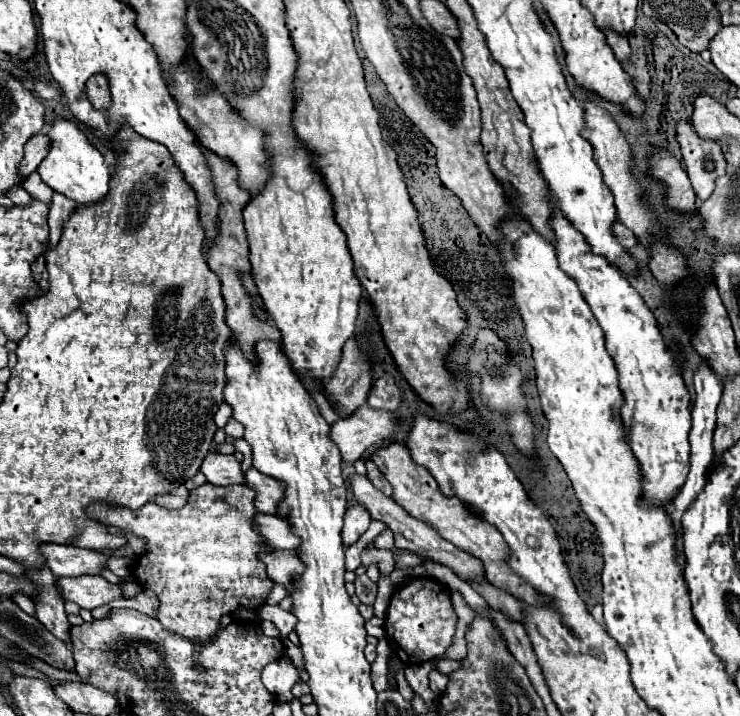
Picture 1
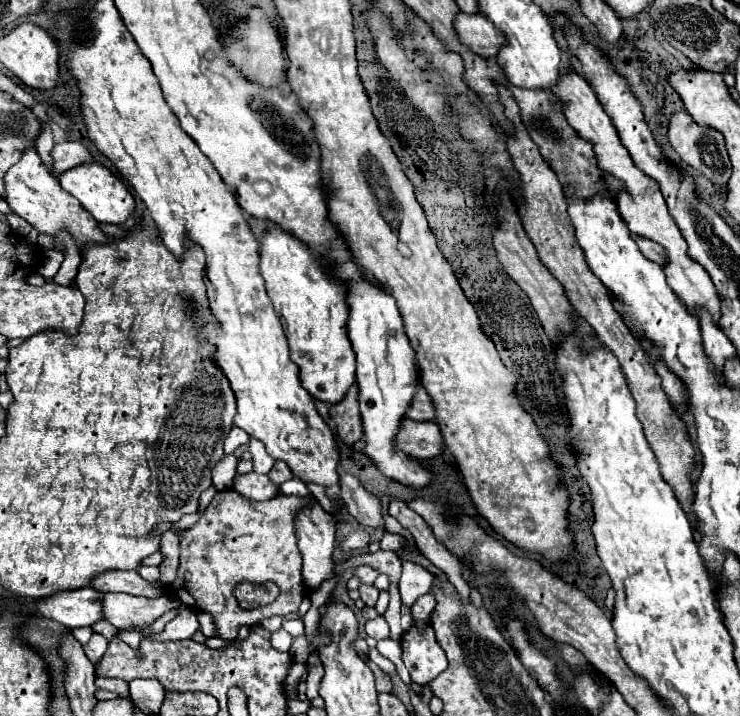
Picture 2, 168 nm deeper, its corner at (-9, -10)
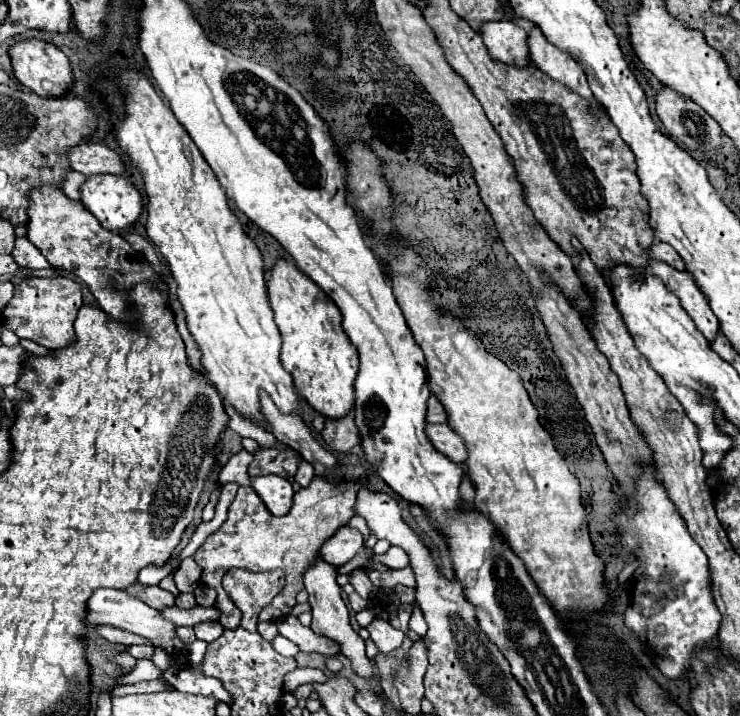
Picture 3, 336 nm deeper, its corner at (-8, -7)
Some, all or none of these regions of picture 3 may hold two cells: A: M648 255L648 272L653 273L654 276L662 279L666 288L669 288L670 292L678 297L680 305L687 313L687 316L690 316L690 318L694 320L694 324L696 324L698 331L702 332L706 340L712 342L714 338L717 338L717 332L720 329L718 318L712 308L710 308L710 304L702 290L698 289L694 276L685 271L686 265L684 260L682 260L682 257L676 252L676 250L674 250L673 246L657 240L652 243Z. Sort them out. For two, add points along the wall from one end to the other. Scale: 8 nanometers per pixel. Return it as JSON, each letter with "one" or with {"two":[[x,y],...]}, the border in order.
{"A":{"two":[[649,261],[651,259],[660,259],[684,271]]}}

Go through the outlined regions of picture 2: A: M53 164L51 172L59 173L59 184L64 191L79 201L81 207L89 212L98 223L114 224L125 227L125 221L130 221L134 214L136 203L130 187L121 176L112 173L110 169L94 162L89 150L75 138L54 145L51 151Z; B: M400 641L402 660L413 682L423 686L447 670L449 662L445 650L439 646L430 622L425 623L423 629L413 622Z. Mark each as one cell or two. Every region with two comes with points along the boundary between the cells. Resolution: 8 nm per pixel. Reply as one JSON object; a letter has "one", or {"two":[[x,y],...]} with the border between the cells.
{"A":{"two":[[93,162],[76,164],[59,174]]},"B":"one"}

